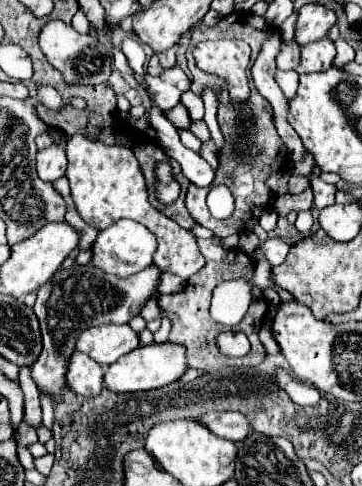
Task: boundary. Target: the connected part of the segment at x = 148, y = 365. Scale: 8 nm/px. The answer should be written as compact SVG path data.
M152 342L148 346L138 346L128 356L122 356L120 360L116 360L116 364L110 364L104 374L104 384L112 392L144 392L144 390L154 390L170 382L176 382L186 370L188 370L188 364L186 364L186 352L182 344Z

